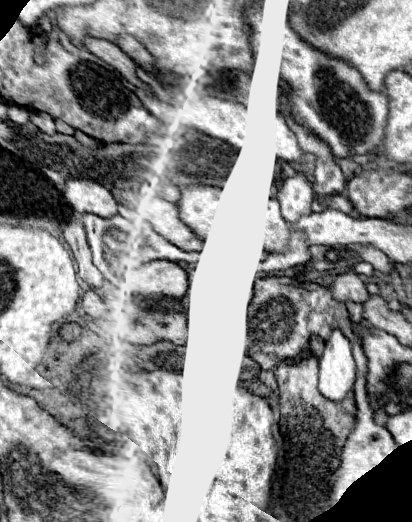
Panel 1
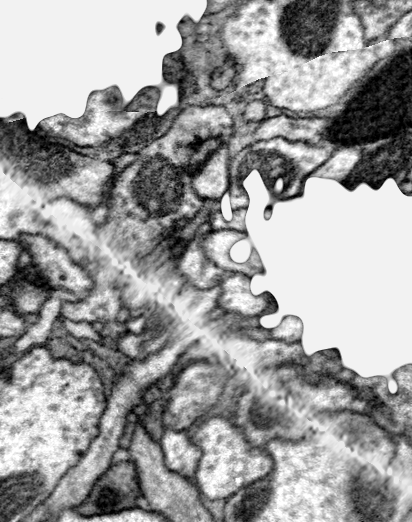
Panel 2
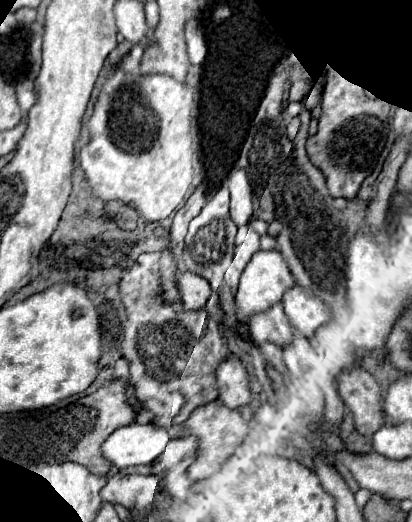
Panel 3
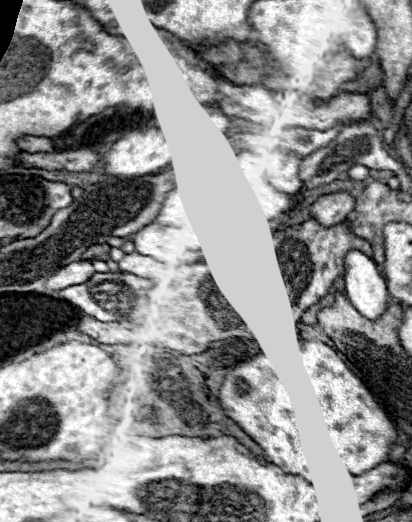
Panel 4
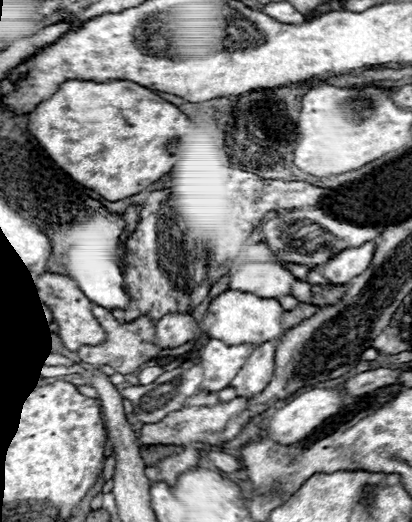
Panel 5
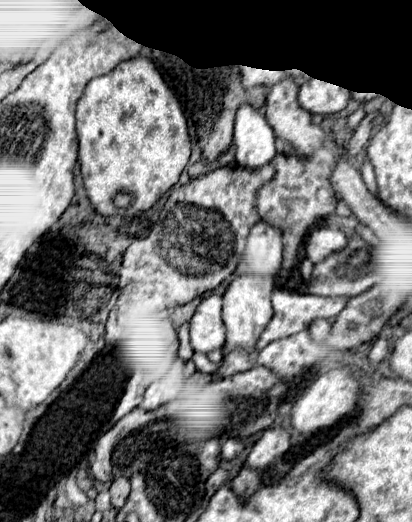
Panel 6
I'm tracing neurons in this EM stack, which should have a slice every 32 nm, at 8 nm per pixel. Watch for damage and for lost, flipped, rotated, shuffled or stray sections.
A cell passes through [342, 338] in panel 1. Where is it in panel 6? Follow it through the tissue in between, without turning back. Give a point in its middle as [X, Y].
[255, 139]

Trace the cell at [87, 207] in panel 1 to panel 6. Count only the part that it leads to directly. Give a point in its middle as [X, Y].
[159, 394]

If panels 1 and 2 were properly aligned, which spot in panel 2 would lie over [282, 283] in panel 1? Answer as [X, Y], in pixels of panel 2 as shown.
[182, 220]

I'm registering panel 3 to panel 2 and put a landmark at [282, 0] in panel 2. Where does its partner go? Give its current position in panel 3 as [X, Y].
[97, 131]

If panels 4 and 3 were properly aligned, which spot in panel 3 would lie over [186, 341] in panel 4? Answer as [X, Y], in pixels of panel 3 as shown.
[133, 286]

